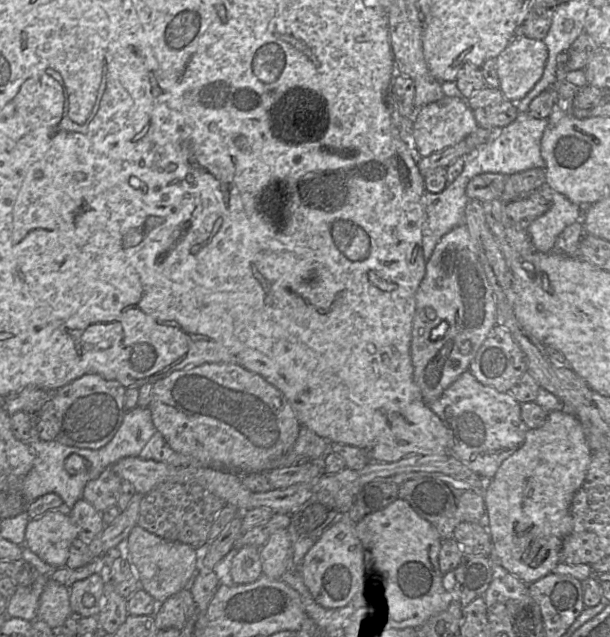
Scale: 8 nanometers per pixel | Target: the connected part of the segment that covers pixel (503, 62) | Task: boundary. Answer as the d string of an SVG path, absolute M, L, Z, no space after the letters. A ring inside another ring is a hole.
M517 35L495 59L503 95L515 104L523 99L541 79L547 59L544 41Z

